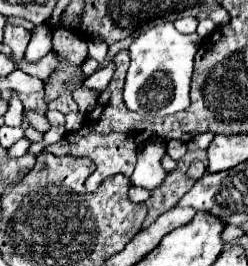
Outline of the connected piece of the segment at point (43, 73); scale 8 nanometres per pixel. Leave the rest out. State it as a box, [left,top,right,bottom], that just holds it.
[16,51,59,81]

